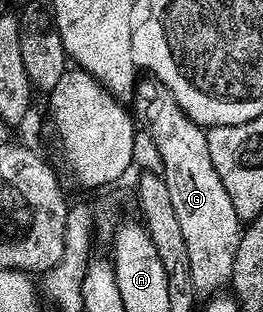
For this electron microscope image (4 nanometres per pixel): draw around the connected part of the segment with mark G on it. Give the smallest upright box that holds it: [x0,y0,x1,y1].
[142,91,244,293]

